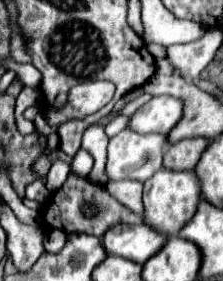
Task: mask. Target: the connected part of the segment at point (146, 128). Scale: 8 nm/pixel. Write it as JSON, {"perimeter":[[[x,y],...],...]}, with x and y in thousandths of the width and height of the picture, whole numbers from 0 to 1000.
{"perimeter":[[[709,338],[682,345],[655,374],[637,374],[583,431],[583,459],[619,473],[753,473],[825,402],[825,359],[762,345],[762,338]]]}

